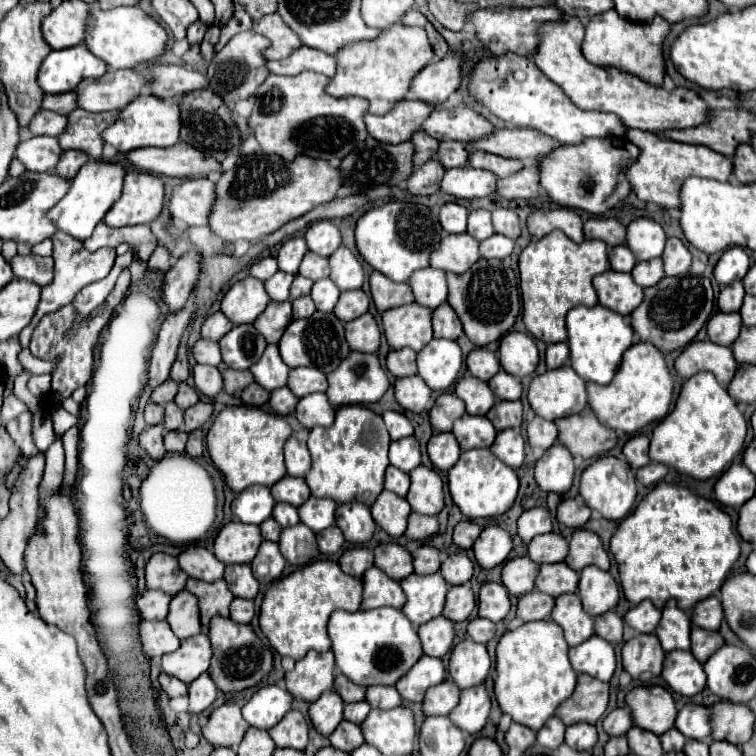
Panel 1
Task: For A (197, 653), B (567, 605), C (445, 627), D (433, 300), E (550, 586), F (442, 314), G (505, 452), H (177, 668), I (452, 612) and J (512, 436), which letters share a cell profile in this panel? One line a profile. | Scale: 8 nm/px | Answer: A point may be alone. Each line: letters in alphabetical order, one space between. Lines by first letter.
A H
B
C
D
E
F
G J
I

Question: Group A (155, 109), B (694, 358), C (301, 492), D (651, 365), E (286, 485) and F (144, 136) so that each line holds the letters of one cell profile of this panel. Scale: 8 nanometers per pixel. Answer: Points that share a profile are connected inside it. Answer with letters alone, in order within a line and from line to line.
A F
B
C E
D

